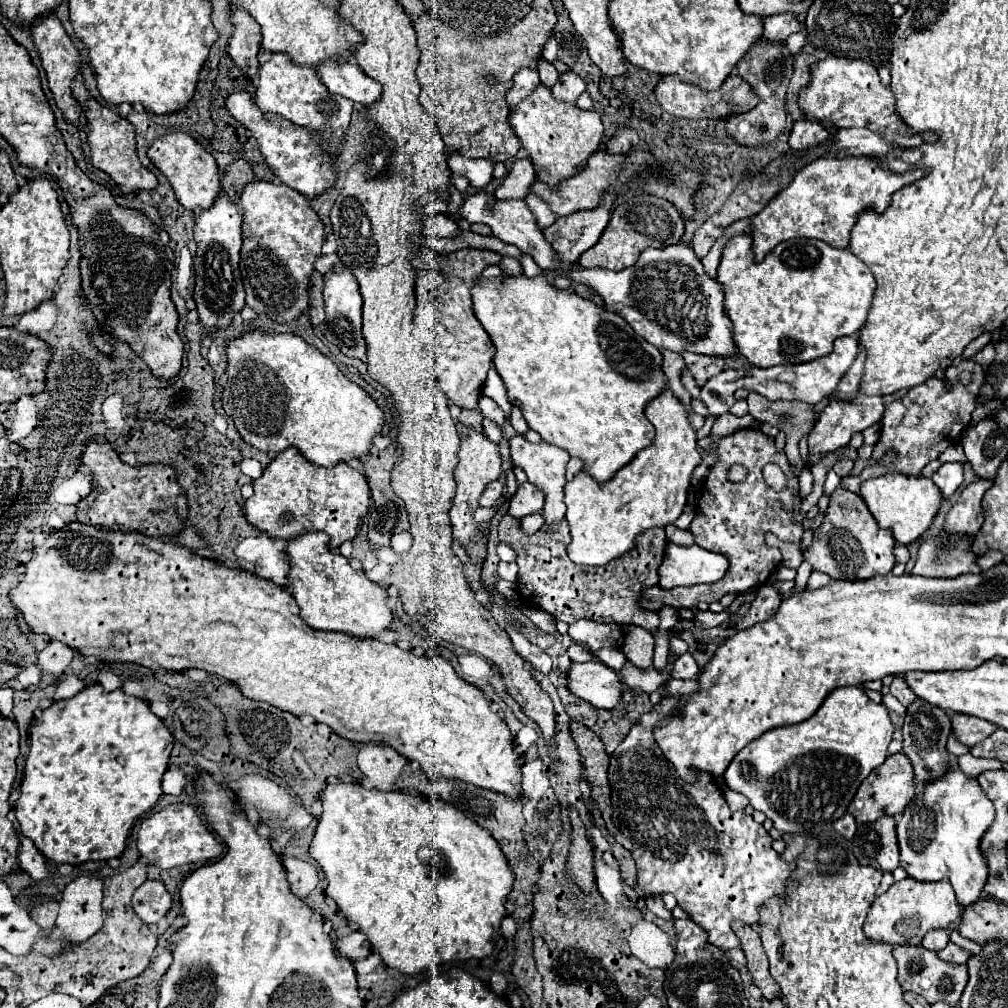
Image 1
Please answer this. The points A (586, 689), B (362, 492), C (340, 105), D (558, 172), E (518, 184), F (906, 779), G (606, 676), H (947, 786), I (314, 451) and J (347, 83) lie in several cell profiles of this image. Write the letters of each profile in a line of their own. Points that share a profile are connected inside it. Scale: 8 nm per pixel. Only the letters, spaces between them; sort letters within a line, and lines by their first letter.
A G
B
C
D
E
F
H
I
J

